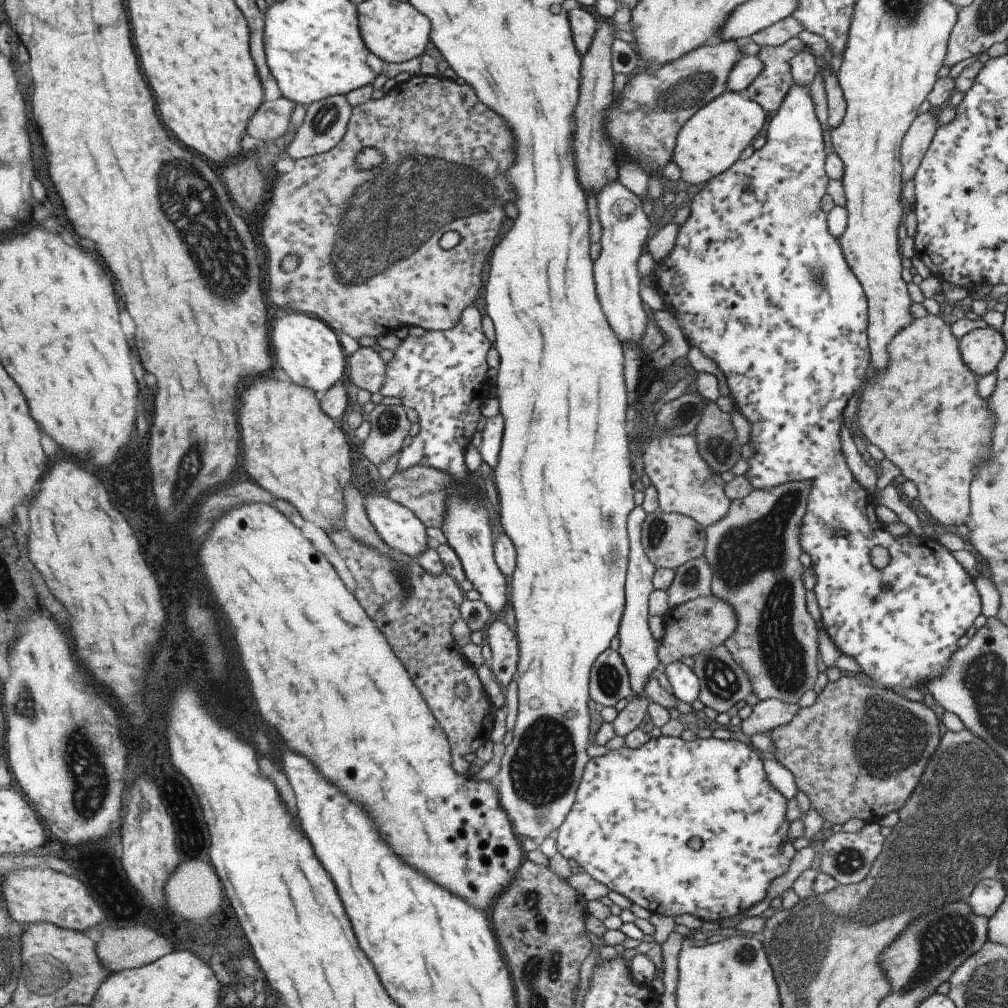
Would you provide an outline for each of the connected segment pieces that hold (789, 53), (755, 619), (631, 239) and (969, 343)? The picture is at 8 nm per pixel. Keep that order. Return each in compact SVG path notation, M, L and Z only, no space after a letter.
M797 37L789 38L774 51L767 45L760 47L755 57L762 62L762 69L741 92L743 96L758 104L765 112L775 112L793 85L788 62L794 54L803 50L807 51L808 47Z
M809 481L805 482L790 482L785 483L773 488L768 491L751 491L747 496L740 500L730 500L727 512L718 520L704 527L705 531L705 546L702 556L704 561L707 563L711 571L710 580L710 594L711 596L721 599L725 604L728 604L733 610L736 616L736 625L734 633L730 634L730 637L726 638L721 645L725 647L725 650L729 652L731 658L741 667L741 670L747 676L747 680L751 685L751 690L760 701L765 699L777 699L784 703L792 703L795 705L797 700L809 692L813 688L813 682L817 676L817 639L815 623L807 610L805 609L804 594L806 592L805 587L802 585L802 574L805 569L802 568L801 564L797 560L802 550L798 543L798 524L800 518L803 516L804 510L806 509L806 498L809 490Z
M608 183L597 194L597 216L602 228L600 250L597 260L593 262L593 280L595 294L599 300L603 316L608 322L615 338L621 344L635 344L643 338L645 325L650 315L639 299L641 285L637 274L637 258L645 252L645 243L649 239L649 222L642 202L621 183Z
M991 327L976 328L964 334L959 341L962 361L976 376L994 371L1004 349L1000 331Z

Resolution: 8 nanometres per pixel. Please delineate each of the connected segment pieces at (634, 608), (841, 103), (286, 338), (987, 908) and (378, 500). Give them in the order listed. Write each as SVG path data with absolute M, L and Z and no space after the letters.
M634 506L627 515L627 536L629 536L627 580L625 580L624 609L617 631L619 646L616 650L625 665L631 695L643 695L644 697L646 696L644 684L648 681L657 661L659 661L656 654L658 644L651 636L647 622L649 616L647 613L647 596L654 589L652 576L656 568L647 560L641 546L640 530L645 515L646 512L640 506Z
M813 56L813 58L814 63L818 68L819 78L821 78L821 82L823 82L825 92L825 102L827 104L826 124L832 129L841 122L846 104L836 76L833 74L833 72L831 72L828 58L826 56Z
M287 311L286 316L271 322L269 340L275 366L293 384L305 387L319 396L343 381L346 356L335 337L335 332L317 317Z
M983 877L974 884L966 901L973 913L989 918L995 914L998 906L1004 901L1006 888L995 877Z
M381 490L364 497L367 518L389 549L415 560L428 548L423 523Z

